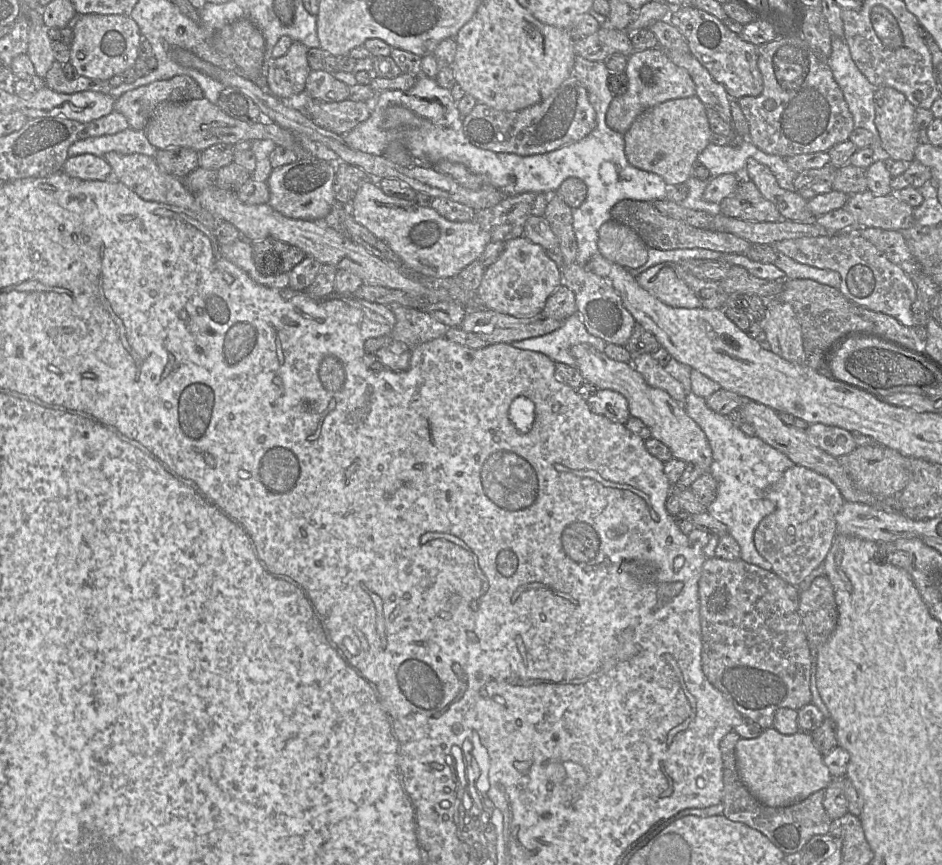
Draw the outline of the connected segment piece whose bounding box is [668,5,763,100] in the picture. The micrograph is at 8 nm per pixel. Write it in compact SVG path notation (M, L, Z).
M692 5L672 8L668 22L682 33L690 53L708 70L714 80L724 86L730 99L739 100L745 96L761 94L763 79L758 67L758 46L743 40L714 15Z

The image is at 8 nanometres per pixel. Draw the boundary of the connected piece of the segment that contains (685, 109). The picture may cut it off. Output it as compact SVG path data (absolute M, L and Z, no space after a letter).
M695 95L672 99L645 110L624 134L625 154L629 163L641 170L653 172L663 178L668 186L685 183L692 177L692 169L698 155L710 143L712 131L709 126L706 106Z

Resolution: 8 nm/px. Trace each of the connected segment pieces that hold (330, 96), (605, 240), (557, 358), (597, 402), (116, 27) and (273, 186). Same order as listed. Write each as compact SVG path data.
M322 69L311 70L305 83L305 91L314 100L341 102L348 99L350 87Z
M610 220L599 229L598 249L607 260L638 269L648 260L648 246L630 227Z
M578 311L564 320L558 329L537 337L510 343L515 348L540 352L555 363L564 363L576 367L571 348L577 344L588 344L604 351L606 342L588 332Z
M599 389L587 400L590 409L607 419L625 424L630 417L628 401L617 391Z
M84 14L73 28L70 62L80 76L109 80L131 68L139 55L140 29L130 16Z
M312 156L273 169L266 181L270 191L268 204L291 219L324 220L335 203L333 192L335 164L336 162L328 162Z

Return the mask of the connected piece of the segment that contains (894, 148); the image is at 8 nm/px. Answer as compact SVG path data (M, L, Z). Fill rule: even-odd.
M878 87L874 93L875 125L882 152L894 160L910 163L920 144L914 123L916 108L904 94L892 87Z

